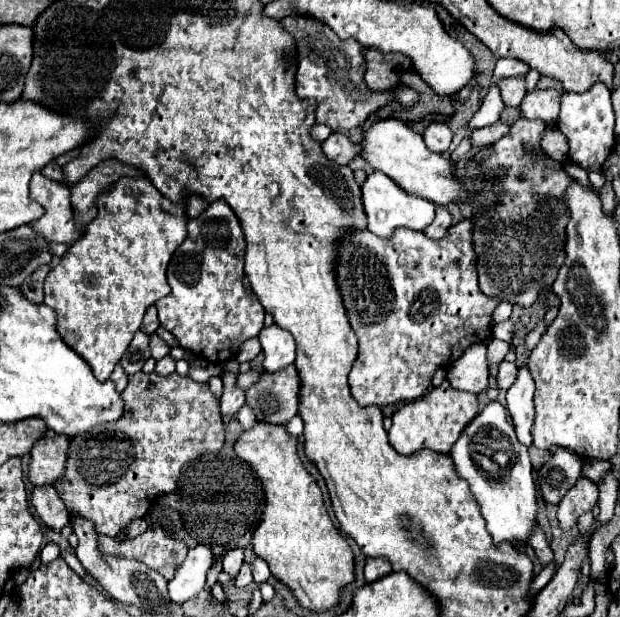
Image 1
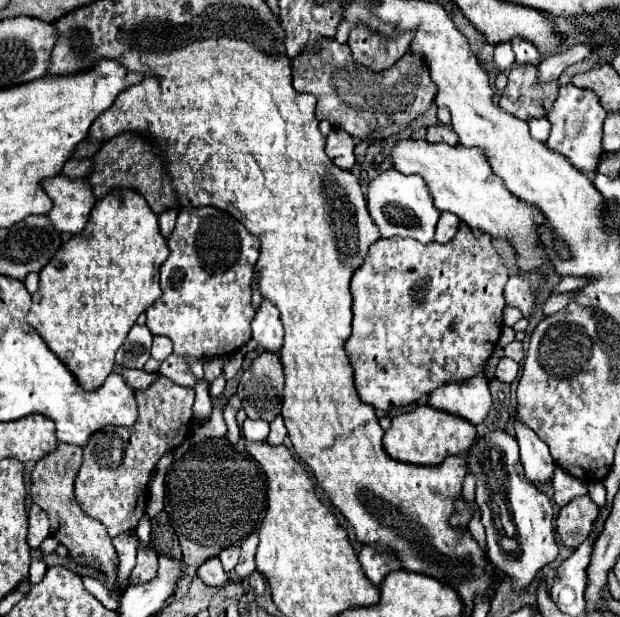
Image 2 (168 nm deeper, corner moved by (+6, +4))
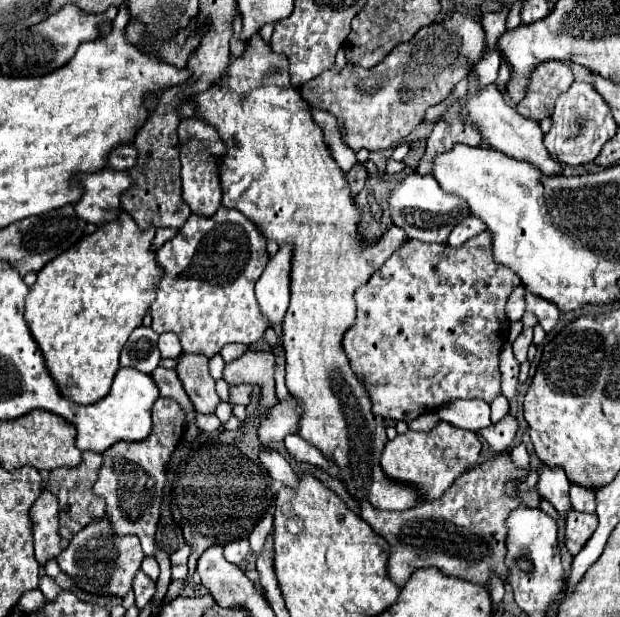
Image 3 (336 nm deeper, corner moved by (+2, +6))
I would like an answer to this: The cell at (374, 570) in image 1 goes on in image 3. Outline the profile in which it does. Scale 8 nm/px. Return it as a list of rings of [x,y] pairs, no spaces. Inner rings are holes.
[[[505,450],[505,452],[497,454],[497,456],[493,456],[491,460],[481,462],[479,466],[471,468],[463,476],[459,476],[453,482],[453,486],[435,502],[423,502],[423,504],[413,506],[413,508],[403,510],[403,512],[381,512],[377,508],[373,508],[367,500],[361,499],[361,518],[369,526],[373,526],[391,546],[389,564],[387,564],[387,572],[391,576],[391,580],[397,586],[405,586],[415,570],[435,566],[435,568],[443,570],[449,576],[463,578],[463,580],[469,580],[469,582],[475,582],[475,584],[483,584],[483,586],[489,584],[491,576],[499,576],[503,582],[507,582],[509,568],[505,566],[505,554],[507,554],[507,526],[505,526],[505,520],[521,504],[531,506],[531,508],[539,508],[541,496],[533,488],[533,490],[527,490],[527,492],[517,490],[517,496],[511,498],[507,494],[505,484],[511,482],[511,480],[521,484],[521,482],[527,480],[527,474],[529,474],[529,470],[527,468],[517,468],[513,458],[511,458],[511,454],[509,454],[509,450]]]

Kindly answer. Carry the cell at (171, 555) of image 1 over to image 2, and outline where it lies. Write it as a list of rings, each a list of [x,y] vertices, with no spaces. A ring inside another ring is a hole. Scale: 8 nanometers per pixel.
[[[139,544],[139,550],[137,550],[139,570],[133,570],[133,574],[131,574],[135,584],[137,582],[143,584],[143,582],[151,580],[151,576],[155,576],[155,572],[157,572],[157,560],[159,560],[159,554],[155,552],[155,548]]]

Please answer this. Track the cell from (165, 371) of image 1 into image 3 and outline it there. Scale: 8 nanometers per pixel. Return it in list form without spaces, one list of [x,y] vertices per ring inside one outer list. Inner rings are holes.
[[[181,354],[175,368],[199,414],[215,414],[215,408],[221,402],[215,392],[215,380],[209,376],[207,360],[209,358],[203,354]]]

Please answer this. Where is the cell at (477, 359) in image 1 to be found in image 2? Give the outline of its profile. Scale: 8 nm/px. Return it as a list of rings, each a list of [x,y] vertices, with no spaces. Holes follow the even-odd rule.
[[[475,374],[467,380],[447,382],[429,394],[429,404],[463,416],[471,424],[481,424],[491,410],[491,394],[487,388],[485,374]]]

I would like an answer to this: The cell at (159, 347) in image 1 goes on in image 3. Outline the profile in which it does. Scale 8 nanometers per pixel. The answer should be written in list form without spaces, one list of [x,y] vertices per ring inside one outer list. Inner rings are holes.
[[[167,332],[159,336],[159,350],[161,350],[161,358],[177,358],[181,354],[181,344],[177,334]]]

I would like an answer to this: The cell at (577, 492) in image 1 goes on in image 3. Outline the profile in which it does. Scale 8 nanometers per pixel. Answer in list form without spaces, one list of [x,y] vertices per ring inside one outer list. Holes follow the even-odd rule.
[[[571,510],[571,516],[567,516],[565,520],[565,546],[573,556],[591,538],[595,526],[597,526],[595,514],[579,514],[577,510]]]

